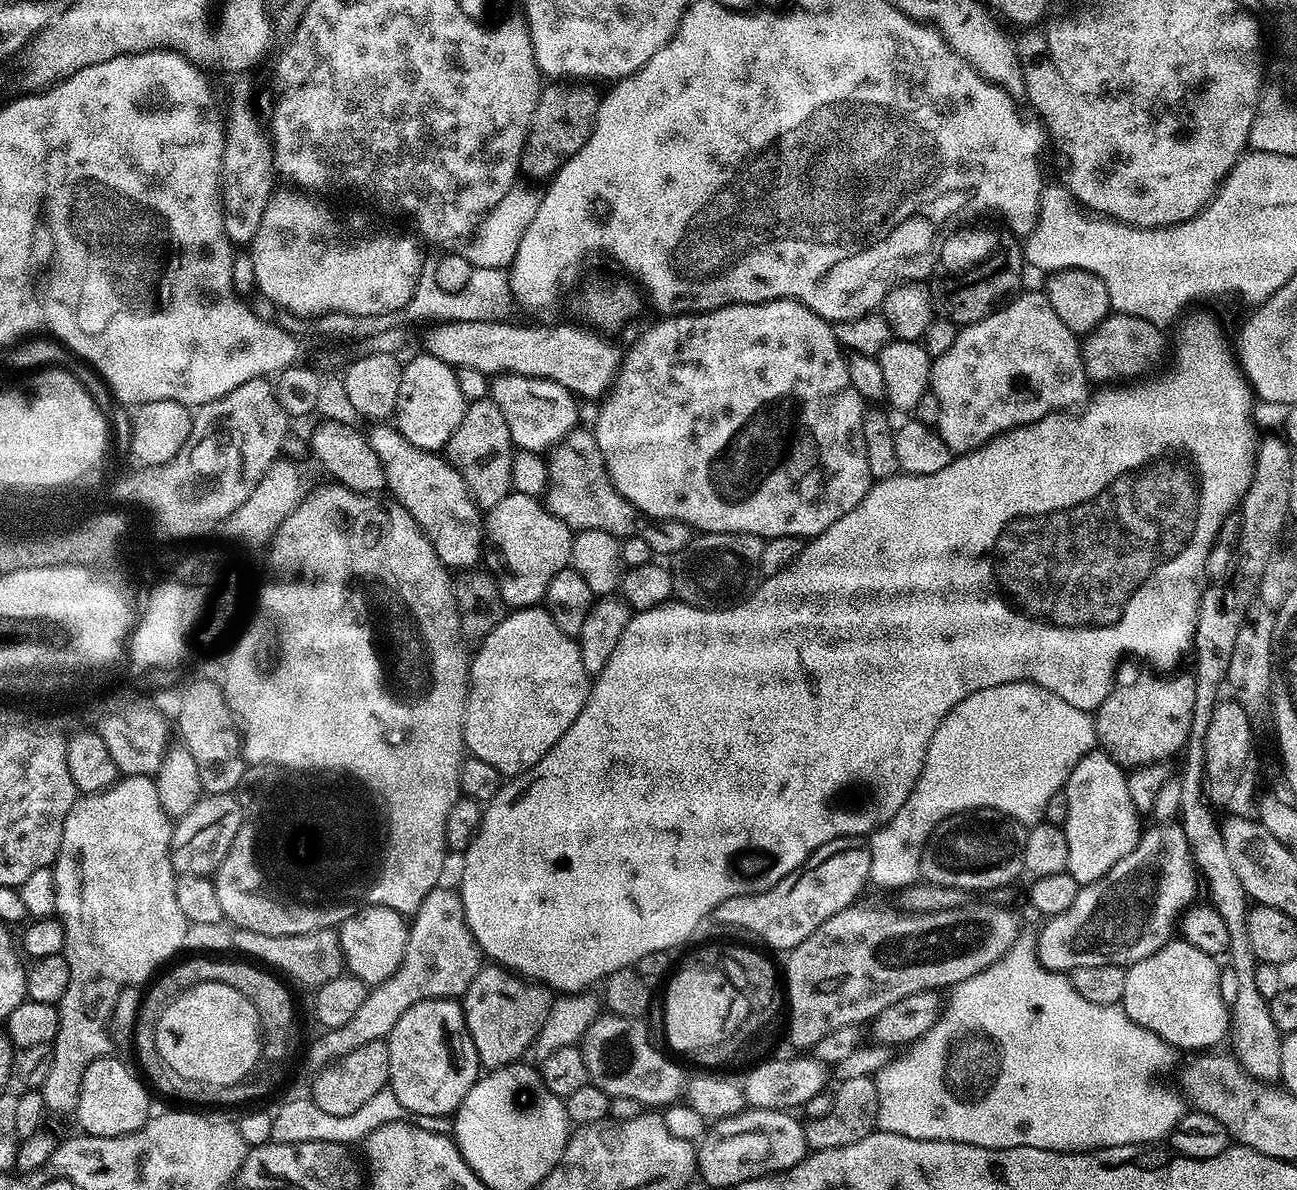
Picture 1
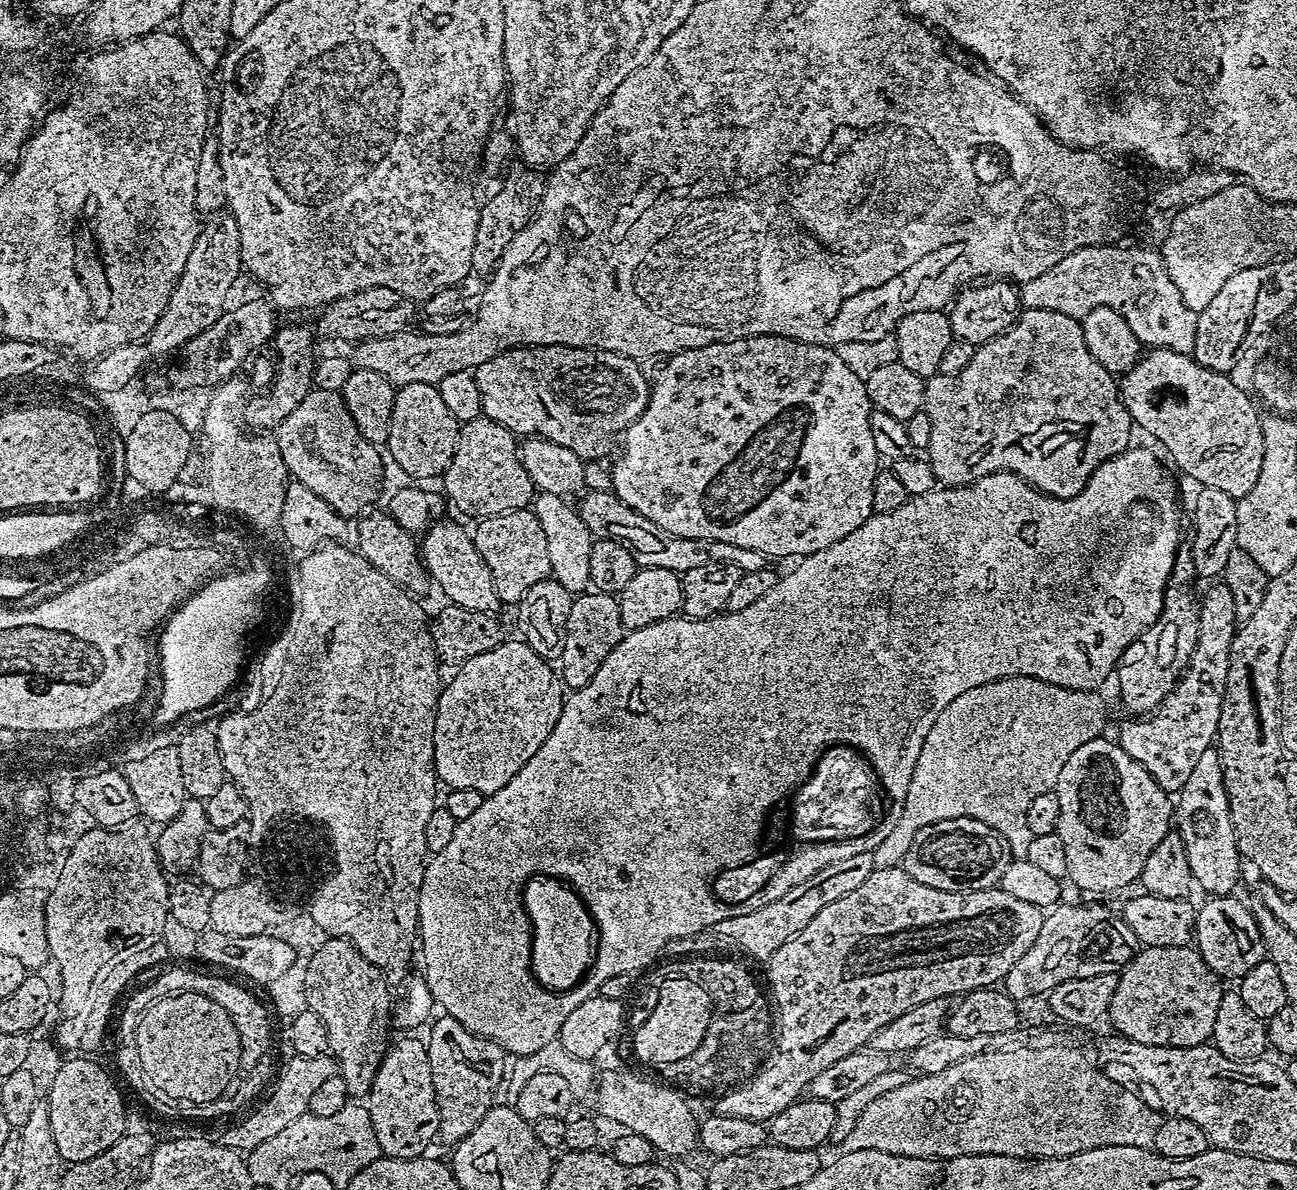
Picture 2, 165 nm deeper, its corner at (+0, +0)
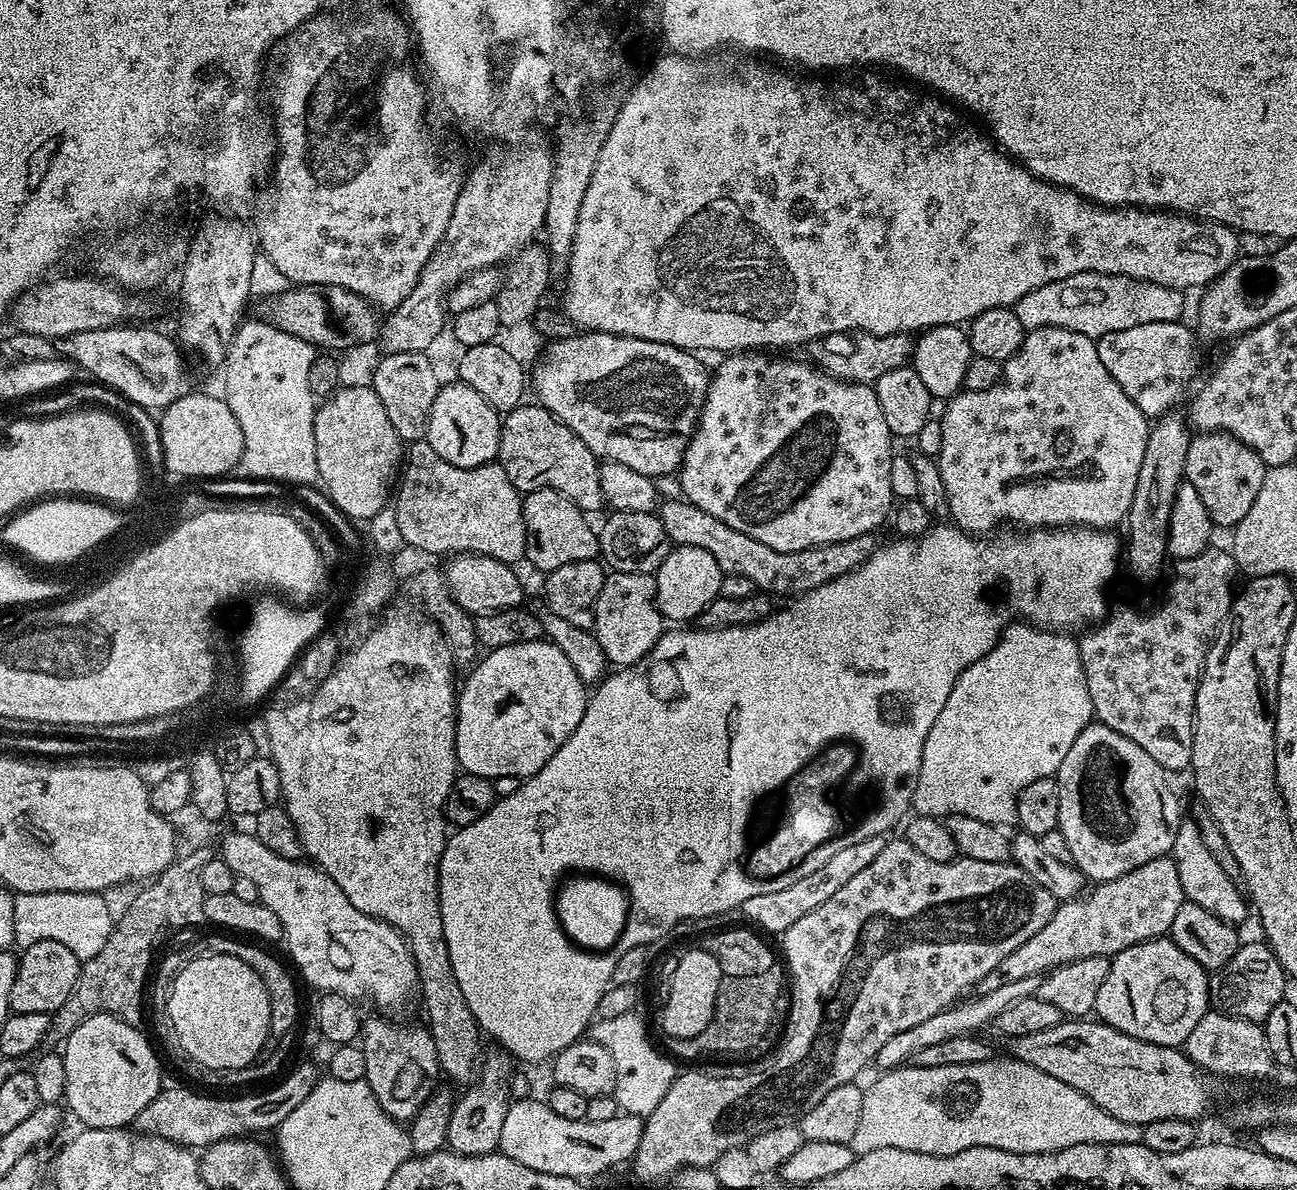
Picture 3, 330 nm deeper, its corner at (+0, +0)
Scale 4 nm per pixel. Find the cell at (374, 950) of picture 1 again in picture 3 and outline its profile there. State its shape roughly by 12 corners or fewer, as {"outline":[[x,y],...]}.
{"outline":[[362,1024],[364,1079],[411,1121],[441,1079],[427,1027]]}

